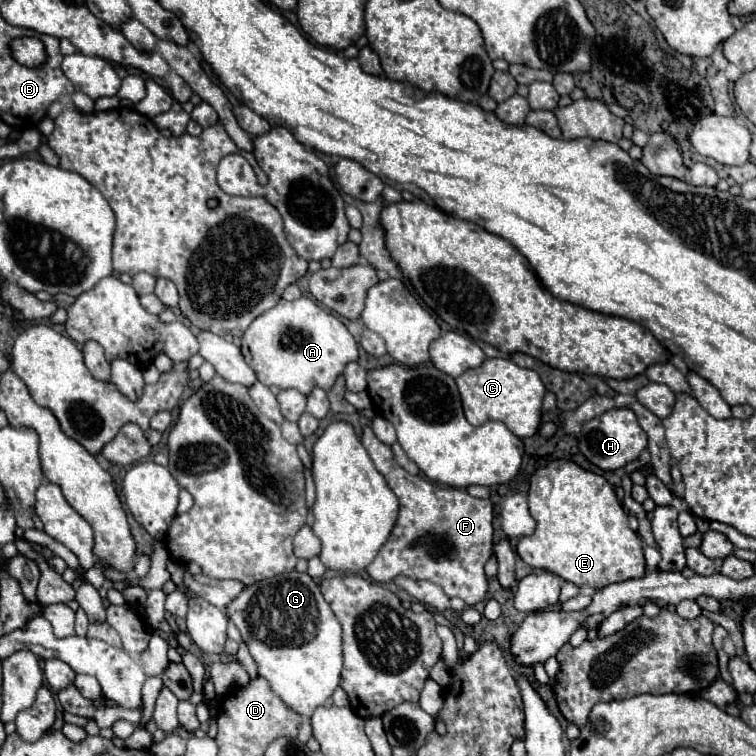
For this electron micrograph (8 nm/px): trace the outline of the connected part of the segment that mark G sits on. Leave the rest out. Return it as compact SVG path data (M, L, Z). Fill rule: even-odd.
M283 573L273 579L265 579L261 583L249 585L241 591L241 595L229 603L227 615L241 631L243 641L249 647L251 657L259 667L259 675L269 681L269 687L281 701L303 717L311 717L317 707L321 707L337 689L343 668L341 649L342 628L333 615L329 603L323 599L319 587L307 573Z

